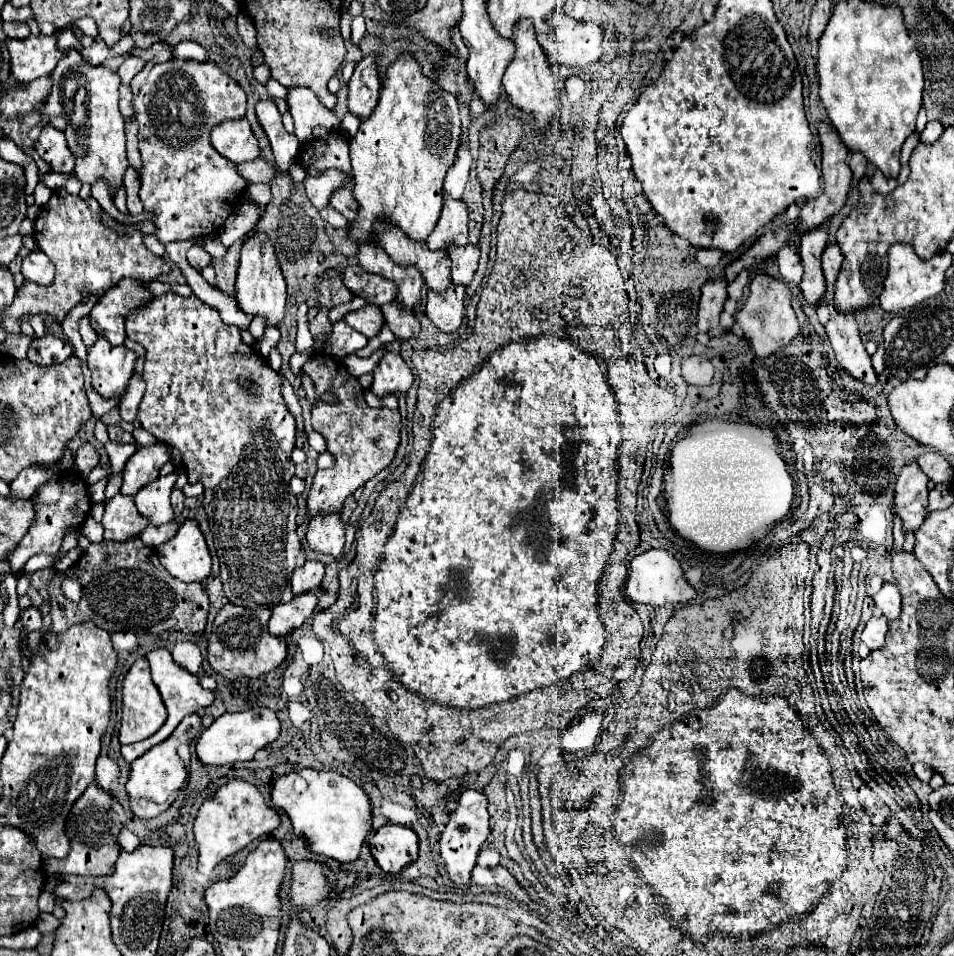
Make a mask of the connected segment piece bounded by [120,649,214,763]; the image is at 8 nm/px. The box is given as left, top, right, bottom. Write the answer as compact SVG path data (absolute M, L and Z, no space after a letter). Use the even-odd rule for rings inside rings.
M154 649L154 651L150 651L150 653L146 655L146 659L148 659L148 665L150 665L150 671L152 671L152 681L154 681L154 685L158 687L158 691L160 691L160 695L162 695L162 701L164 701L164 705L166 705L166 709L168 709L168 719L166 719L166 723L158 729L158 733L154 733L152 737L144 739L144 741L140 741L140 743L122 745L120 753L122 753L122 757L124 757L128 763L132 763L132 761L138 759L140 755L144 755L144 753L146 753L148 749L152 749L154 745L158 745L158 743L162 743L164 739L168 739L168 737L172 735L172 731L176 729L176 725L178 725L186 715L192 715L192 713L204 709L204 707L212 705L212 701L214 701L214 693L202 689L200 683L198 683L198 677L194 677L194 675L188 673L186 669L178 667L178 665L172 661L172 655L170 655L168 649Z

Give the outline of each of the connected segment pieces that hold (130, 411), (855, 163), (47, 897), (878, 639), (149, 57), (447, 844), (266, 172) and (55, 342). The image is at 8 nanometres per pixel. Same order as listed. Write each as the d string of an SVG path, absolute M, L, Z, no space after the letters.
M134 373L134 377L130 379L130 387L120 401L120 415L128 423L132 423L136 419L136 411L138 411L138 405L142 401L142 395L144 395L144 385L146 383L144 383L142 375Z
M852 153L852 159L850 159L850 169L852 169L852 173L854 173L854 183L858 181L858 179L862 179L864 177L864 171L866 171L866 159L864 159L864 155L862 153Z
M42 891L46 893L41 893L38 899L38 907L40 912L53 913L53 909L55 906L55 898L52 893L48 891Z
M872 617L864 631L862 631L862 641L870 647L870 649L880 649L884 645L886 639L886 631L888 631L888 619L886 617Z
M154 43L148 51L144 49L132 49L130 55L136 55L136 57L144 57L146 61L152 61L152 63L166 63L172 55L172 47L170 45L164 45L164 43Z
M468 789L460 795L458 807L450 813L450 821L446 823L442 837L440 837L440 855L446 861L446 871L448 871L448 877L452 879L452 883L458 883L458 885L470 883L470 873L476 865L478 851L482 849L482 845L486 843L488 833L490 833L490 823L488 823L490 815L488 815L486 807L488 807L486 795L482 791Z
M258 157L256 161L248 161L248 163L240 163L238 165L238 173L244 175L248 181L262 181L262 183L270 183L272 177L274 177L274 171L272 167L262 159Z
M44 335L40 339L32 339L32 343L28 347L28 361L42 365L42 367L62 363L70 355L72 355L72 349L54 335Z

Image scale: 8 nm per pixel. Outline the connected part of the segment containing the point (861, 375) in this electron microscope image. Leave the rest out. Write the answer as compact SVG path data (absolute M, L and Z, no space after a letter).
M832 309L832 317L826 325L826 333L830 339L830 345L836 353L836 359L842 369L852 379L858 379L870 387L876 385L876 373L870 363L870 355L864 349L864 343L858 335L858 325L852 313L838 313Z

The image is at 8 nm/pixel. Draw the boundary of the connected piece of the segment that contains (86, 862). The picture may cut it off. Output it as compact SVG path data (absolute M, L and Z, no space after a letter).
M96 785L88 787L84 795L74 803L66 833L70 837L70 853L66 859L52 859L48 863L48 871L66 873L66 875L108 875L112 873L112 865L118 859L116 835L122 829L122 821L112 815L112 795L98 789Z

